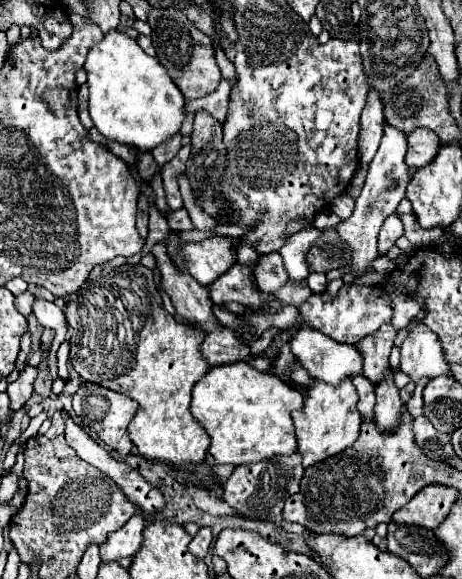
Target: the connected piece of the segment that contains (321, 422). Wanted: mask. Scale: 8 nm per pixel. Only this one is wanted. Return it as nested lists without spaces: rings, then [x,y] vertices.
[[[314,379],[314,385],[308,387],[304,409],[292,413],[296,437],[298,437],[298,453],[304,459],[302,461],[304,467],[320,463],[320,461],[348,449],[358,439],[362,417],[356,411],[356,403],[358,403],[358,395],[356,395],[356,389],[350,379],[342,381],[338,387]]]

